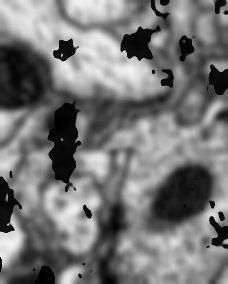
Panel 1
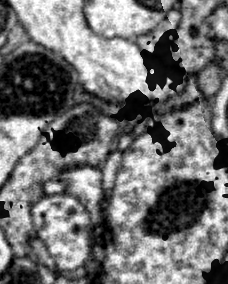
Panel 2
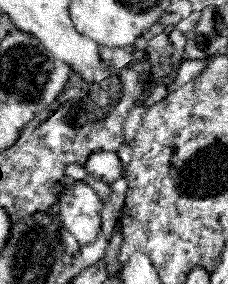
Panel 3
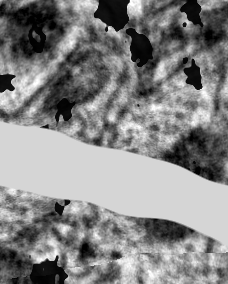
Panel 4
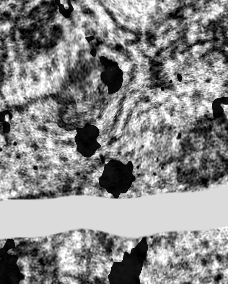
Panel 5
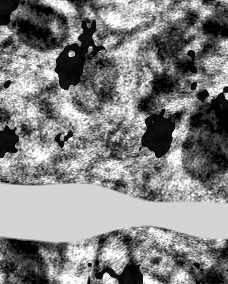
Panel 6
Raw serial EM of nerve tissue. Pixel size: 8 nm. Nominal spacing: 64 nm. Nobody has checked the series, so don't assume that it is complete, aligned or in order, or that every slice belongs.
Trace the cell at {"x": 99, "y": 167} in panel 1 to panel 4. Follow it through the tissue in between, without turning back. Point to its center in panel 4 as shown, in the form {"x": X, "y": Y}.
{"x": 76, "y": 210}

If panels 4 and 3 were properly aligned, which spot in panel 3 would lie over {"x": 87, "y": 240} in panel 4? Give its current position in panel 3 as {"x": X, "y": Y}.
{"x": 126, "y": 202}

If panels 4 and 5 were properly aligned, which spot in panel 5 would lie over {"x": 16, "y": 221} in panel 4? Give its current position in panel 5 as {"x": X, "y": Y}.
{"x": 39, "y": 175}

